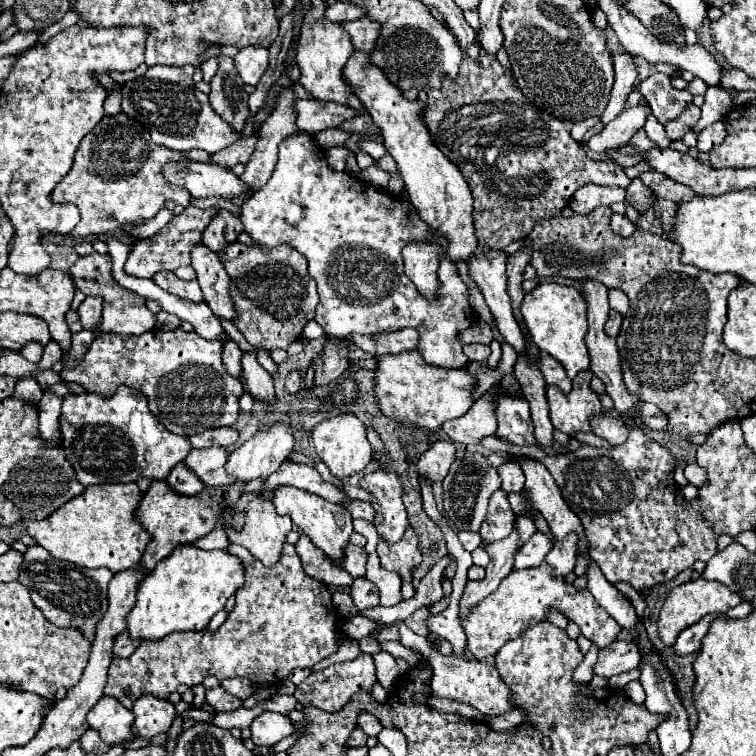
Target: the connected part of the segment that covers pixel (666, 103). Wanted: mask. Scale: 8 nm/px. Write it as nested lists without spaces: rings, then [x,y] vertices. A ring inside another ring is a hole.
[[[653,73],[637,85],[637,91],[647,97],[651,111],[659,123],[675,119],[685,109],[685,105],[693,101],[693,95],[687,91],[673,89],[671,79],[665,73]]]

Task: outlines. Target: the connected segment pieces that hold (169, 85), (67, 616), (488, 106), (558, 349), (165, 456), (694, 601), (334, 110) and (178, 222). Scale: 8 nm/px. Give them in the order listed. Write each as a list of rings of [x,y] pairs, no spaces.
[[[155,65],[149,67],[147,73],[137,81],[127,81],[121,87],[121,109],[131,119],[137,119],[145,129],[153,133],[153,143],[169,147],[173,151],[187,153],[193,147],[199,147],[207,153],[217,153],[239,137],[233,129],[211,109],[209,99],[193,85],[195,67],[169,67]]]
[[[31,545],[19,567],[17,581],[31,591],[33,603],[43,611],[43,615],[57,627],[77,627],[89,641],[95,637],[95,623],[107,611],[107,587],[113,573],[105,567],[87,569],[77,567],[69,561],[61,561],[49,555],[41,545]]]
[[[481,51],[481,65],[465,55],[457,87],[447,83],[441,95],[431,97],[429,93],[423,103],[425,109],[421,113],[421,119],[429,129],[431,137],[435,135],[435,145],[443,151],[447,159],[451,159],[459,167],[471,187],[475,201],[473,225],[479,247],[487,245],[491,249],[505,249],[509,243],[521,241],[525,235],[531,233],[537,221],[557,217],[561,209],[567,207],[571,195],[587,183],[623,189],[627,189],[631,183],[631,179],[623,173],[621,165],[611,161],[591,161],[581,149],[581,143],[577,143],[569,135],[565,123],[529,103],[525,95],[513,85],[513,81],[505,75],[501,63],[493,59],[493,55],[485,55],[485,51]]]
[[[541,283],[531,293],[525,293],[519,311],[523,315],[523,323],[529,331],[531,341],[541,349],[563,363],[567,377],[573,379],[581,369],[589,367],[589,355],[585,347],[585,301],[575,287],[559,285],[559,283]]]
[[[121,385],[111,397],[99,393],[65,395],[61,413],[61,447],[83,487],[99,483],[133,483],[139,477],[167,479],[169,471],[181,463],[191,449],[185,437],[173,435],[157,423],[147,407],[145,395],[125,385]]]
[[[695,579],[695,581],[689,581],[689,583],[683,583],[679,587],[675,587],[665,603],[663,603],[663,609],[661,609],[661,615],[659,615],[659,637],[665,645],[673,645],[675,643],[675,637],[679,635],[679,631],[683,631],[685,627],[697,623],[701,617],[709,615],[709,613],[717,613],[717,615],[723,615],[725,611],[729,611],[731,607],[739,605],[741,597],[737,593],[733,593],[727,585],[719,583],[719,581],[705,581],[705,579]]]
[[[295,99],[293,103],[297,127],[307,133],[319,133],[327,127],[337,127],[345,119],[353,119],[357,115],[355,109],[341,103],[321,103],[317,99]]]
[[[187,207],[187,209],[183,209],[181,215],[175,215],[157,235],[149,237],[149,239],[139,239],[127,257],[125,273],[133,275],[133,277],[151,279],[159,271],[175,271],[181,265],[189,265],[189,251],[191,251],[193,243],[201,243],[201,231],[209,225],[213,211],[215,211],[213,207],[211,209]]]

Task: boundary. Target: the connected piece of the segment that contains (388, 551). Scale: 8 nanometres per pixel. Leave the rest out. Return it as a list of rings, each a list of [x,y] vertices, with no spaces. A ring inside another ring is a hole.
[[[409,525],[405,529],[403,537],[397,543],[387,543],[385,539],[379,539],[377,555],[381,559],[381,567],[383,569],[399,573],[399,577],[403,581],[401,595],[403,595],[403,599],[411,599],[415,595],[413,569],[421,563],[419,537],[417,537],[415,529]]]

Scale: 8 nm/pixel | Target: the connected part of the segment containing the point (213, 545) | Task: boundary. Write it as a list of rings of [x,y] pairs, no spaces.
[[[217,525],[209,535],[197,539],[197,547],[201,547],[201,549],[227,549],[229,541],[227,541],[223,527]]]

